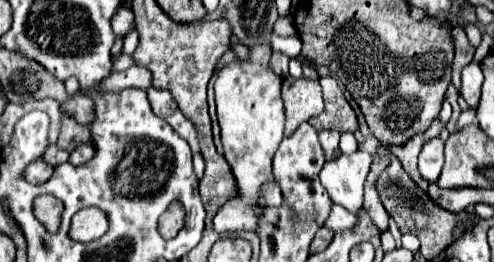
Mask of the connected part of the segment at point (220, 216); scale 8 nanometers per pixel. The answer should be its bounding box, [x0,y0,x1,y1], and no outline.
[213,46,285,234]

